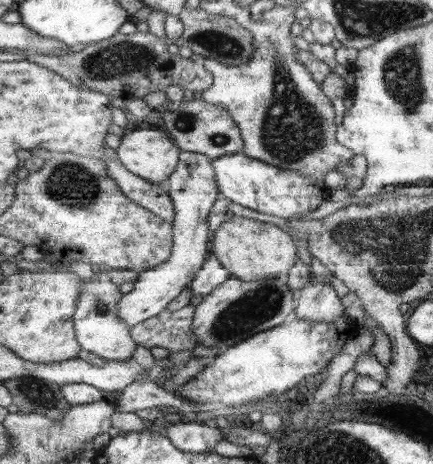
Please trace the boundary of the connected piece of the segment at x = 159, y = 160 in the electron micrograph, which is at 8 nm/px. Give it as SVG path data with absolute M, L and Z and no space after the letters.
M137 125L129 128L126 134L121 137L121 142L116 151L118 158L129 171L151 183L166 185L169 176L179 165L182 149L166 129Z

